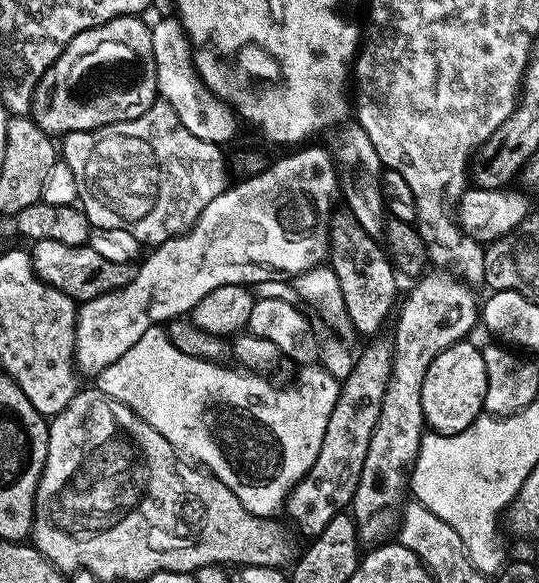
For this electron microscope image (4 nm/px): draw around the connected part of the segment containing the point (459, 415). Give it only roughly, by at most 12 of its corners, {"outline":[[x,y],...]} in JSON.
{"outline":[[482,350],[437,353],[421,385],[424,424],[461,433],[484,414]]}

